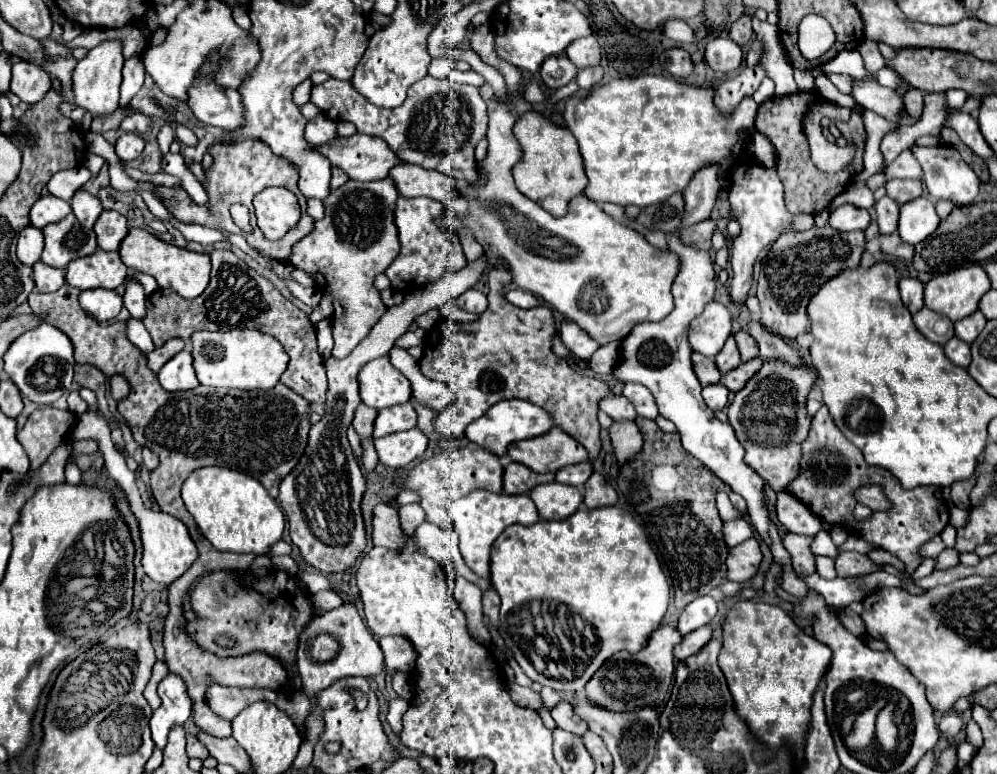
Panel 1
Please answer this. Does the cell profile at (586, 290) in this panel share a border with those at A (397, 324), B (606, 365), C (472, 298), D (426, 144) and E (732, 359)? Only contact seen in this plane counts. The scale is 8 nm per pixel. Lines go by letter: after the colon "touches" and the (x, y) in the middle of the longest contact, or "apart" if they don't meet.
A: touches (487, 256)
B: touches (610, 342)
C: apart
D: touches (487, 118)
E: apart

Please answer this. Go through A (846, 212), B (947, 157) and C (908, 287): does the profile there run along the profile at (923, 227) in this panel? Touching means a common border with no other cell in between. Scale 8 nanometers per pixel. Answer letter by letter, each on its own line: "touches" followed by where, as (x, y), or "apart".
A: apart
B: touches (930, 197)
C: apart

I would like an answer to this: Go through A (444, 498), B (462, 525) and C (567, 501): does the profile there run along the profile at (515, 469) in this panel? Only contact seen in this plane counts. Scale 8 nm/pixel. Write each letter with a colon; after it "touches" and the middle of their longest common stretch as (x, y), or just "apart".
A: touches (501, 480)
B: touches (514, 494)
C: touches (541, 483)

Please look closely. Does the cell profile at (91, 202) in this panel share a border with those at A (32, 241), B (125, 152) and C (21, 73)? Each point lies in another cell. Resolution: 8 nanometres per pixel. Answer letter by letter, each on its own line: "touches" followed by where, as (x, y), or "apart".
A: apart
B: apart
C: apart

